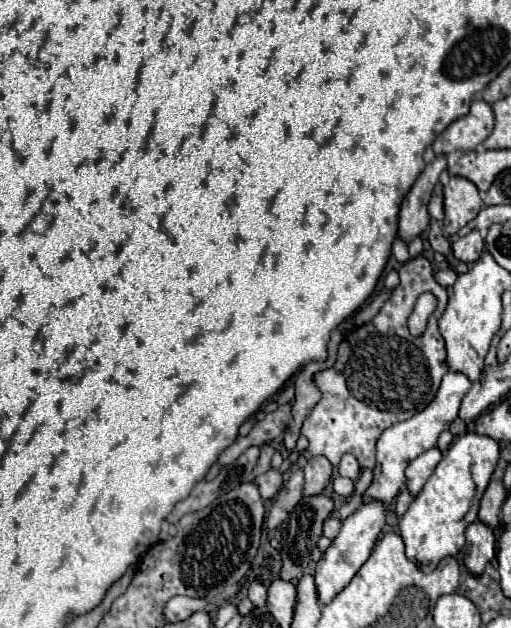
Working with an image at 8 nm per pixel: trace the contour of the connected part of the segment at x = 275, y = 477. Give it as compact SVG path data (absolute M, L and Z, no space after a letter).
M271 468L267 474L257 476L257 478L255 478L255 484L259 486L261 498L263 498L263 500L271 500L271 498L277 494L277 490L281 488L281 484L283 484L283 474L281 474L279 470L273 470L273 468Z

